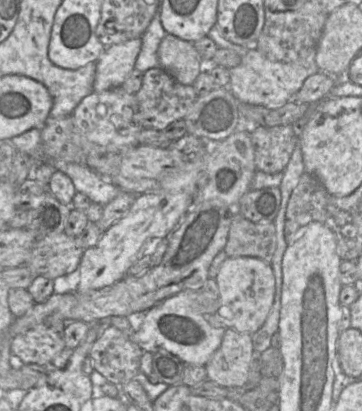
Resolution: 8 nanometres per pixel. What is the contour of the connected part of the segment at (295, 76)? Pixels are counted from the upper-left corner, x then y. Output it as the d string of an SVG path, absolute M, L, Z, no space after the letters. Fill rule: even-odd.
M217 24L209 30L207 37L211 38L219 48L231 49L240 55L240 64L229 69L230 82L227 88L245 104L269 109L280 108L294 98L309 76L321 72L317 66L306 68L297 64L272 61L259 52L255 45L252 47L236 45L222 36Z

